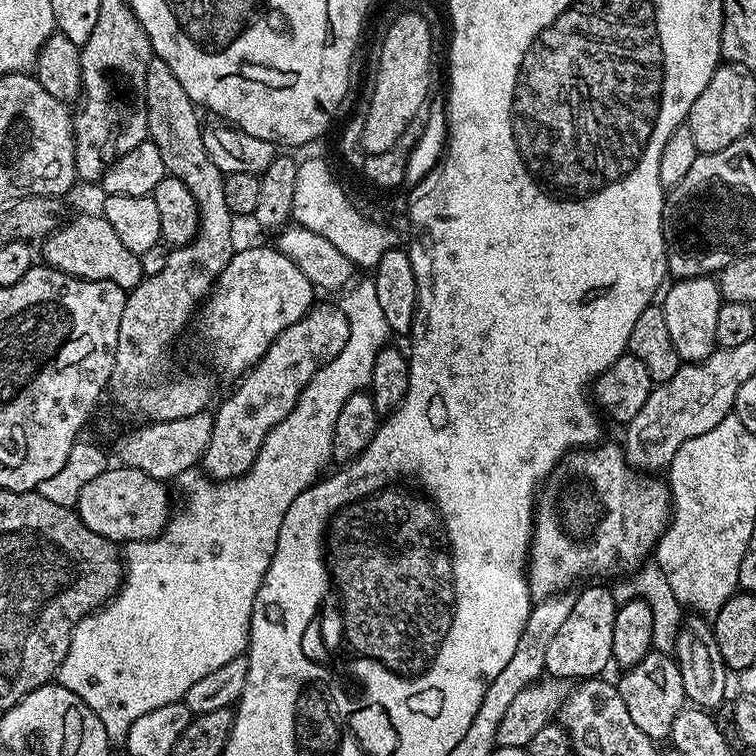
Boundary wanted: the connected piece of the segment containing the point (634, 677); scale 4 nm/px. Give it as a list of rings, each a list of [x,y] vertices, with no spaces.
[[[652,650],[625,672],[628,673],[618,680],[618,687],[634,725],[655,742],[667,741],[672,734],[674,718],[686,704],[682,674],[676,660],[667,652]]]

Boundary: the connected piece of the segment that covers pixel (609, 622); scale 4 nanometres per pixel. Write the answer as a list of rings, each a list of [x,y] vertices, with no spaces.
[[[590,588],[579,593],[573,612],[556,631],[556,637],[544,652],[544,668],[560,680],[579,682],[599,677],[609,663],[613,663],[614,622],[618,599],[608,588]]]

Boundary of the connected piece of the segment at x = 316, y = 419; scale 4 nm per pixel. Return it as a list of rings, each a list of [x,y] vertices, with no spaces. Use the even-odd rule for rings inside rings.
[[[375,279],[358,281],[338,301],[338,307],[348,323],[346,346],[342,346],[338,358],[317,372],[300,397],[296,411],[264,439],[264,447],[248,471],[252,480],[244,484],[244,488],[248,488],[248,492],[244,492],[244,504],[236,504],[232,512],[220,512],[216,524],[204,524],[204,528],[196,528],[196,532],[184,536],[184,540],[164,538],[160,534],[155,538],[131,541],[125,547],[128,549],[124,556],[122,552],[126,571],[118,591],[107,604],[91,616],[82,618],[72,632],[70,650],[66,650],[66,658],[62,658],[56,667],[55,683],[78,694],[90,710],[94,710],[96,717],[104,723],[109,741],[127,741],[130,726],[142,718],[142,714],[150,714],[160,706],[181,703],[194,682],[202,682],[202,678],[214,674],[218,666],[226,666],[226,662],[245,655],[254,598],[276,553],[276,534],[281,532],[285,514],[298,494],[311,487],[325,471],[324,463],[333,459],[332,436],[336,432],[338,414],[346,406],[350,394],[363,392],[371,385],[375,359],[390,340]],[[259,512],[272,512],[272,528],[260,520]]]

